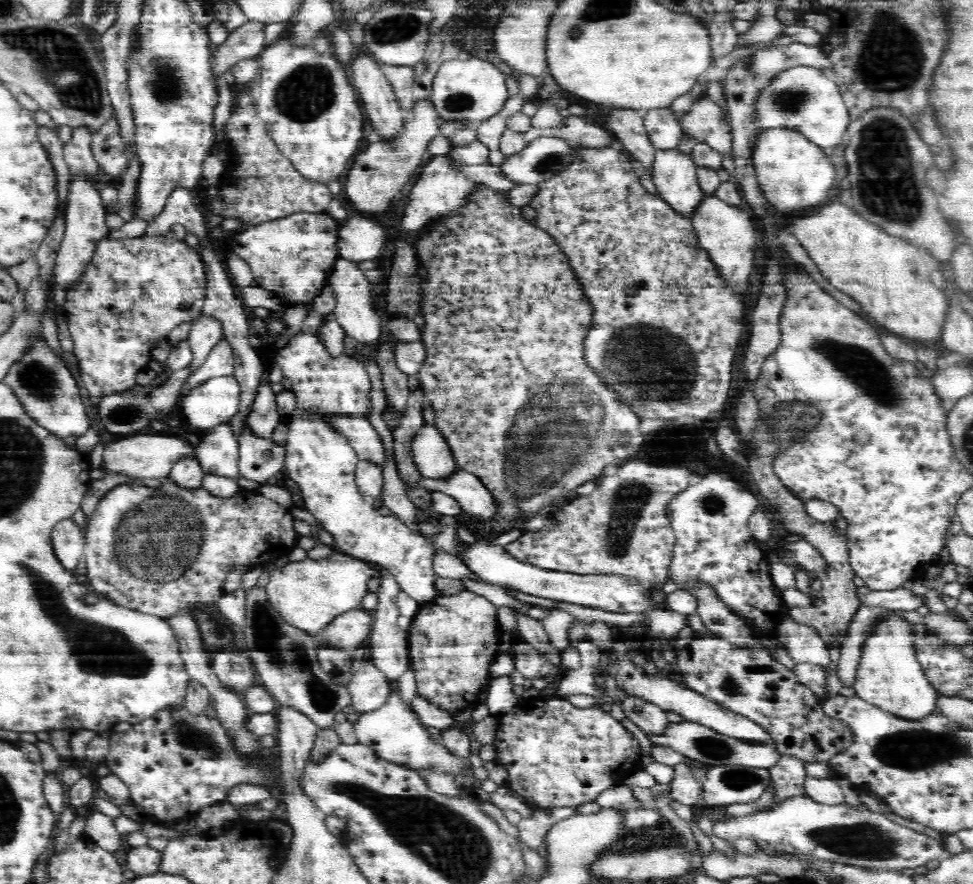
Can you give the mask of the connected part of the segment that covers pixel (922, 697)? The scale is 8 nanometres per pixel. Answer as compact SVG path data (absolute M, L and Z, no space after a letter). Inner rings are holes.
M890 618L884 624L878 624L876 632L870 635L868 642L863 647L863 654L852 688L862 700L878 706L895 717L907 721L924 721L932 716L937 709L936 700L938 700L938 696L930 687L927 679L923 677L923 672L918 668L918 661L914 660L914 654L911 653L912 634L914 633L910 630L910 624L897 620L897 618Z

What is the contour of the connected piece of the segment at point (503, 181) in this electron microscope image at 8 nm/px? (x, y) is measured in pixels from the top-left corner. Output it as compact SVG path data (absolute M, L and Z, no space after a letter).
M452 151L430 157L427 164L424 164L422 172L412 182L413 186L410 188L410 196L406 199L406 207L404 206L402 210L402 214L404 214L400 220L400 228L402 230L416 231L418 228L422 228L424 224L428 224L428 222L444 217L455 207L464 205L467 202L465 197L469 194L468 190L472 190L478 183L487 184L496 190L513 189L521 184L512 181L504 173L503 165L460 163Z

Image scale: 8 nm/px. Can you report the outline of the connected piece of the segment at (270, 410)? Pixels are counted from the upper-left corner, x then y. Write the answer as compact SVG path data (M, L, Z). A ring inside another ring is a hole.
M266 381L258 389L251 411L246 424L248 431L258 438L270 439L276 426L282 421L278 414L275 392L270 389Z

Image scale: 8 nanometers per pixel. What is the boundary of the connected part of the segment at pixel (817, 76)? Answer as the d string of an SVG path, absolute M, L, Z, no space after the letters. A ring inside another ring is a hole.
M804 64L791 65L772 74L754 94L750 118L756 138L772 130L790 130L800 134L819 149L836 149L850 124L848 109L838 85L820 68Z

